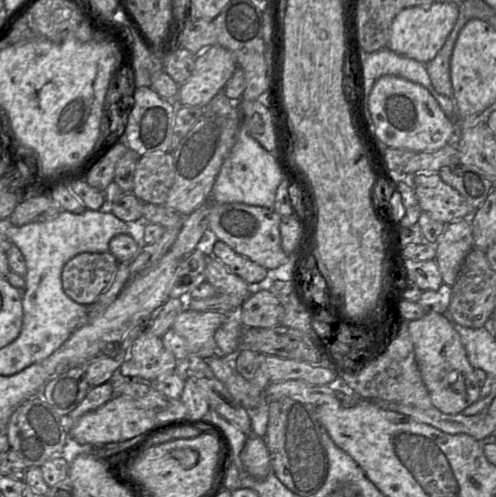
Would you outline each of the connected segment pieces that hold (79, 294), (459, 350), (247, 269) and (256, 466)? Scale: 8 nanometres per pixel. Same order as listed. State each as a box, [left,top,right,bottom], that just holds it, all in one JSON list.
[[63,251,118,305],[407,312,480,414],[213,240,267,284],[241,435,272,479]]

